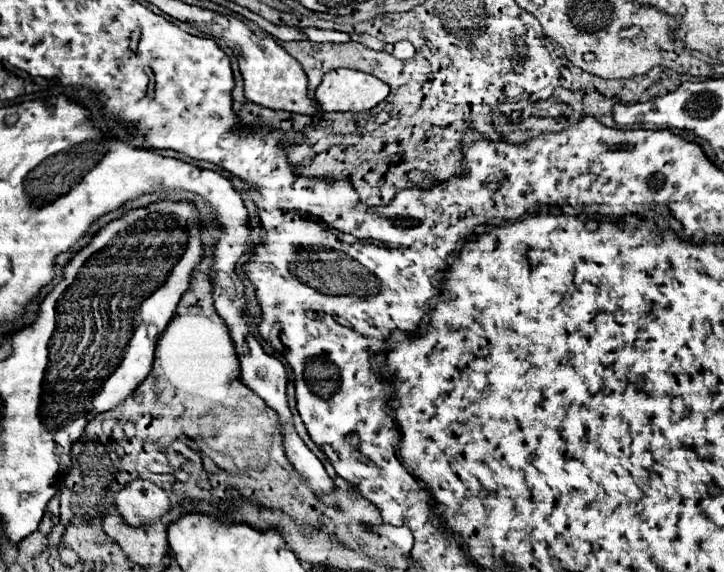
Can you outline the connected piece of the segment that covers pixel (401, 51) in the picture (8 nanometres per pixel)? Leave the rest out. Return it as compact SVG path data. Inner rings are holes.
M400 41L400 43L394 45L392 55L398 57L398 59L412 59L414 57L414 47L408 41Z

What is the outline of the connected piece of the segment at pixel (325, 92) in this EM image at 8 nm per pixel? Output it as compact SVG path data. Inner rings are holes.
M332 69L316 89L322 111L370 111L390 95L390 87L374 75L354 69Z

